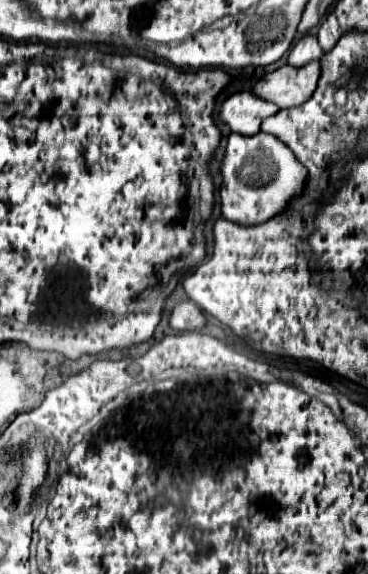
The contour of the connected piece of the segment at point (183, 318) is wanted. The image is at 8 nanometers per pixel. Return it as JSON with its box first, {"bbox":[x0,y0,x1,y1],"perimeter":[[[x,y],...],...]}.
{"bbox":[169,299,205,331],"perimeter":[[[183,299],[177,301],[177,305],[173,307],[169,315],[169,325],[173,331],[193,331],[205,325],[205,317],[191,299]]]}

